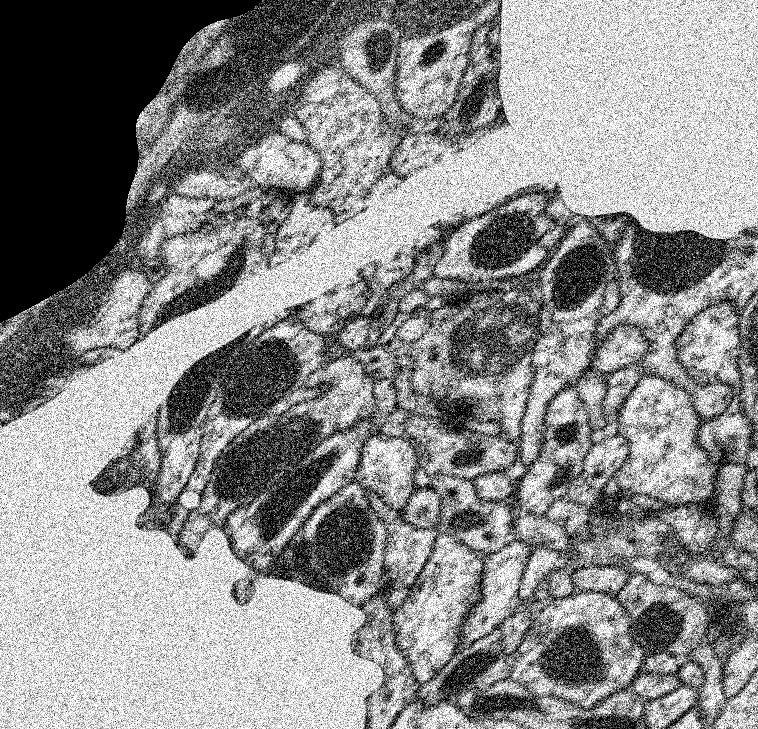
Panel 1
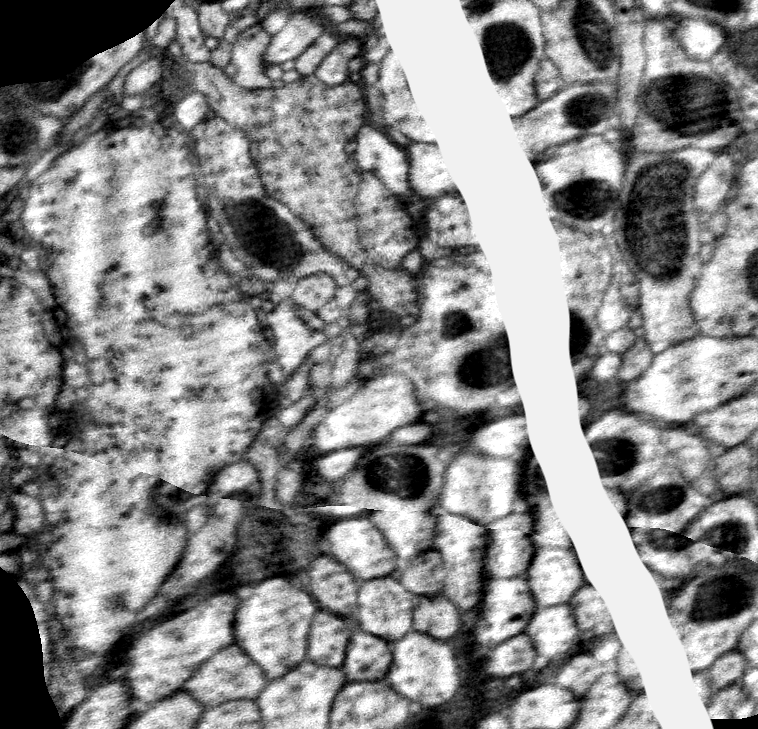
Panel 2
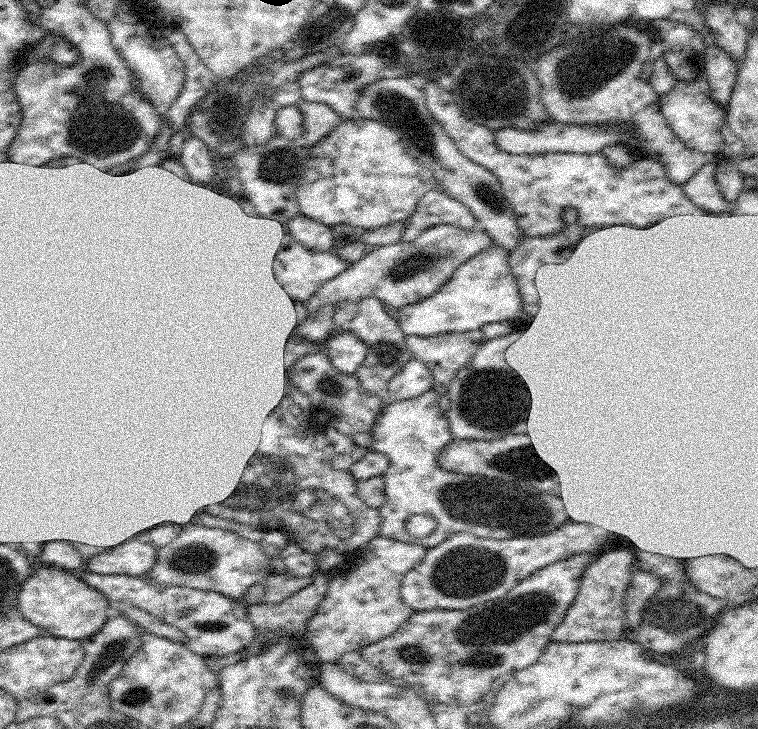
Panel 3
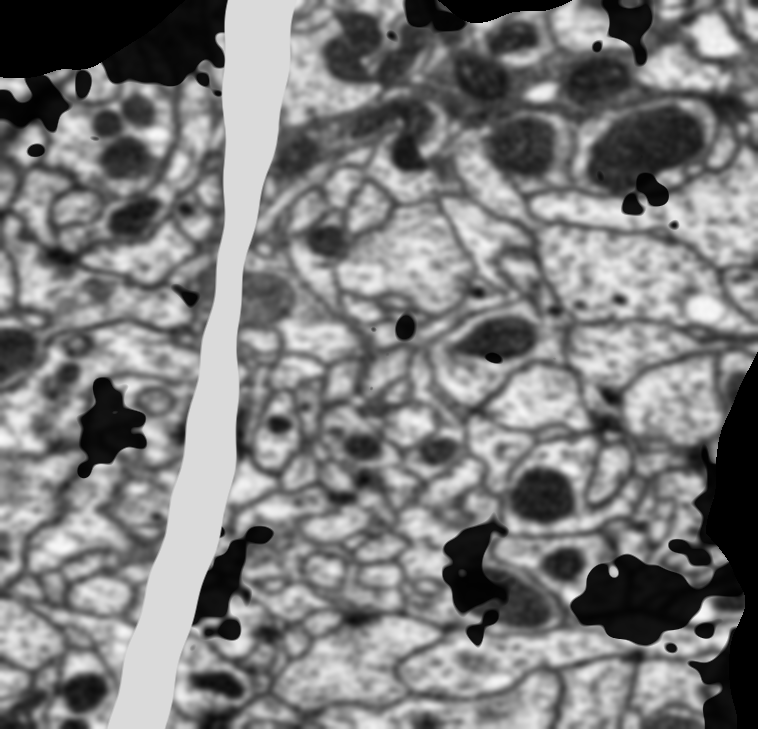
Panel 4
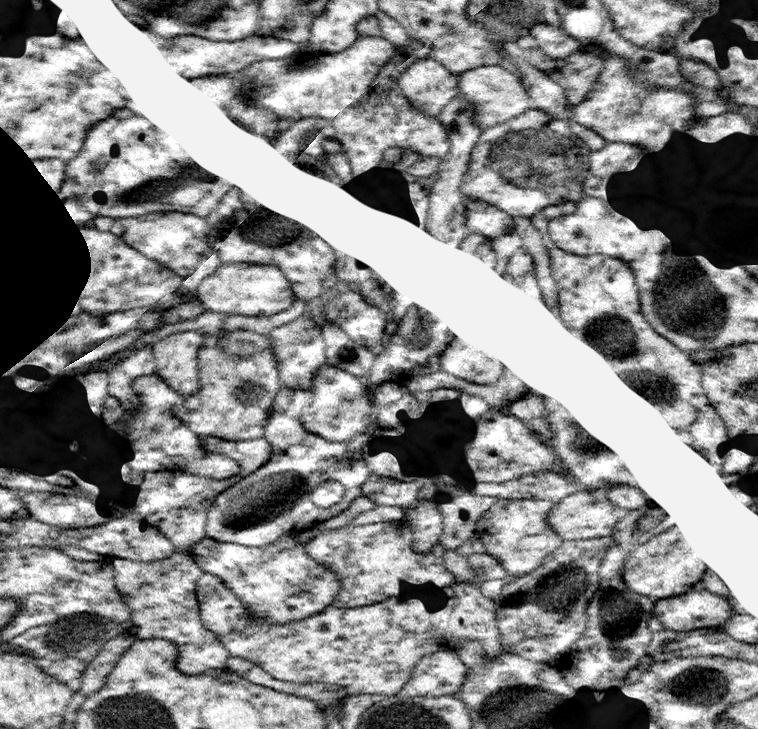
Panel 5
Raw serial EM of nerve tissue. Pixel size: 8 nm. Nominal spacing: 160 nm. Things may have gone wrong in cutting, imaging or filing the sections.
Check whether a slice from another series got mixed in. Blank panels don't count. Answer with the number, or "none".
2

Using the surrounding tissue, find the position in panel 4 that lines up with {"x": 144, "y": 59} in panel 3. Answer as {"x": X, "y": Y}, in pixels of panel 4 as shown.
{"x": 175, "y": 102}

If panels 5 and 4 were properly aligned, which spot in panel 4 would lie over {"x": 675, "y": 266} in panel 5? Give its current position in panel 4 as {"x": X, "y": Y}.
{"x": 61, "y": 390}

